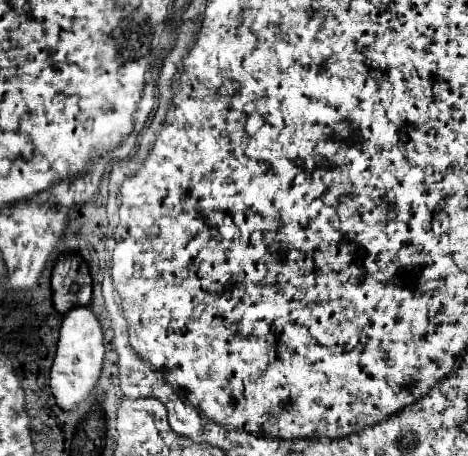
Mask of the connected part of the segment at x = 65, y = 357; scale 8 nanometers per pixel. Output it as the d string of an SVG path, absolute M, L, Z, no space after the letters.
M71 307L63 315L61 335L57 341L57 355L51 367L51 391L57 399L57 405L63 409L73 409L79 401L83 401L95 387L101 375L103 365L103 331L89 307Z

